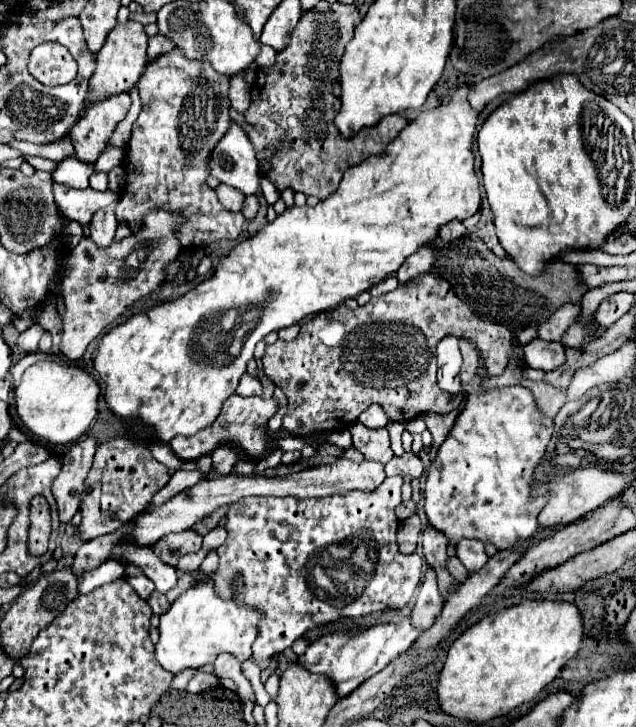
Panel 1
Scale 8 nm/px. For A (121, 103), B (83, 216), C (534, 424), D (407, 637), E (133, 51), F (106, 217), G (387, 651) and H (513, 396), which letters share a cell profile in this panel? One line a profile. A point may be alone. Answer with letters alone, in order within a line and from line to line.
A
B
C H
D G
E
F

